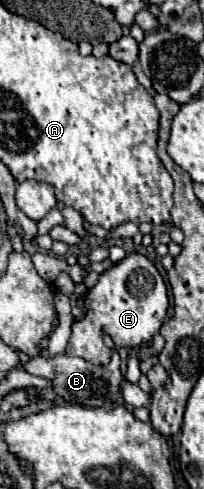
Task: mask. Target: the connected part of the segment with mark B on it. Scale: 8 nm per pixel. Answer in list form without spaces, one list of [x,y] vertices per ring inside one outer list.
[[[118,353],[112,355],[108,365],[94,365],[82,357],[70,357],[70,355],[58,355],[54,359],[46,359],[40,355],[38,359],[30,359],[28,363],[22,363],[24,369],[30,375],[44,377],[52,383],[52,389],[58,397],[62,397],[70,405],[82,405],[82,407],[102,407],[102,409],[114,409],[120,403],[122,397],[122,371],[120,371],[120,357]]]

